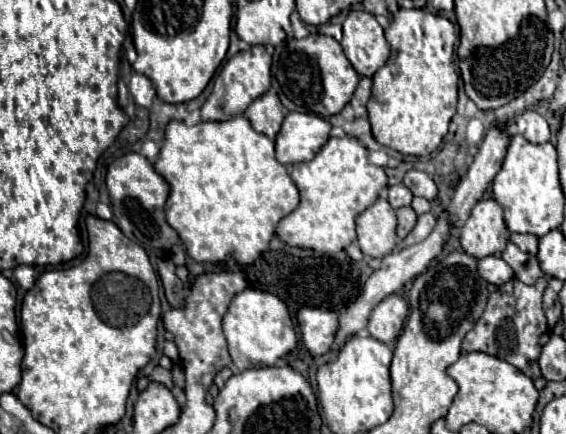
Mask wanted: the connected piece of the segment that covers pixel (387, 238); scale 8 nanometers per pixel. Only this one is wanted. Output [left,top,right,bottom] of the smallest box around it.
[356,191,396,259]

